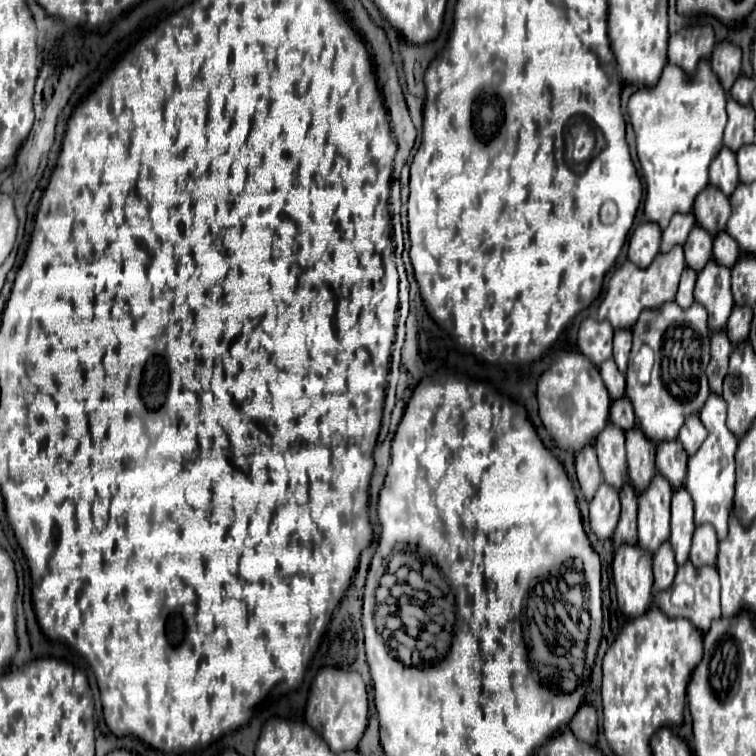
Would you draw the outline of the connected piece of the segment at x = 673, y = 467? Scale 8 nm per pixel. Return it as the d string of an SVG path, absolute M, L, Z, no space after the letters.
M664 440L664 444L658 444L656 468L664 478L668 478L672 488L678 488L684 484L686 462L688 462L688 454L684 452L678 440Z

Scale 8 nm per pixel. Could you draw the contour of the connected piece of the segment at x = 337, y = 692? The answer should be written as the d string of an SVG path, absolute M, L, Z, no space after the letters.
M324 666L316 674L308 704L306 704L306 722L326 740L332 752L354 750L362 738L364 728L368 726L368 692L362 676L356 670Z

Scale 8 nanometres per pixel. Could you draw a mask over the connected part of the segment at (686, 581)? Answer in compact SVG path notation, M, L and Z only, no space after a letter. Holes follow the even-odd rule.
M688 560L684 566L678 568L672 586L654 594L654 604L656 604L666 616L684 616L684 618L690 620L698 630L708 632L710 622L712 622L714 618L720 618L720 616L722 616L722 608L720 608L720 576L718 576L716 566L700 566L700 568L694 568L694 564ZM678 586L680 586L680 588L686 586L686 588L690 590L690 594L688 594L686 598L682 598L680 604L674 604L674 602L672 602L672 594L674 594L674 588L678 588Z

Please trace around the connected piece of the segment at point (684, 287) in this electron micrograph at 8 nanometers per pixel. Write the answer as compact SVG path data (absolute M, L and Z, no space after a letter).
M686 268L682 272L682 278L680 278L680 288L678 288L678 294L676 294L676 302L682 306L682 308L688 308L692 302L694 302L694 284L696 284L696 270L692 268Z

